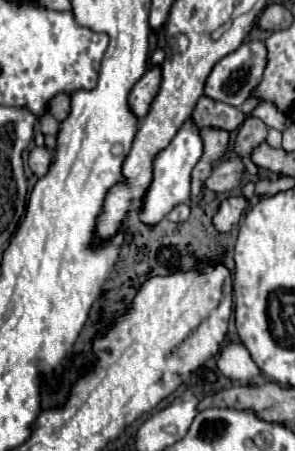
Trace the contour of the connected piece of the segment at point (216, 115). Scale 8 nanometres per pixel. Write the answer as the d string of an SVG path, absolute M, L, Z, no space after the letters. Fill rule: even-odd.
M201 96L195 106L193 118L201 128L215 128L215 130L233 132L241 126L241 122L245 120L245 114L239 108L233 108L225 102L217 102L209 96Z

